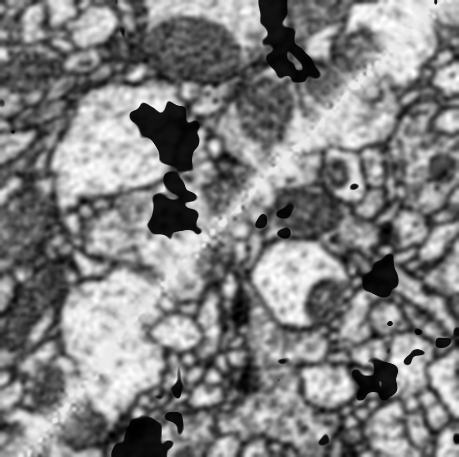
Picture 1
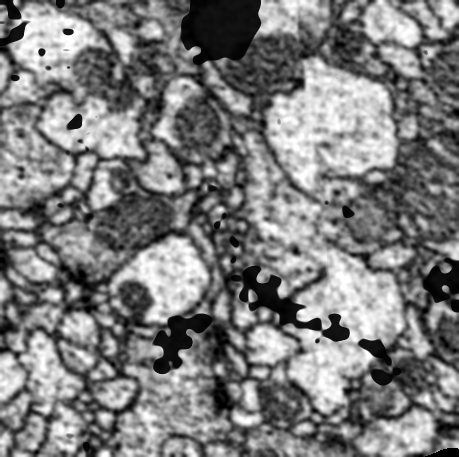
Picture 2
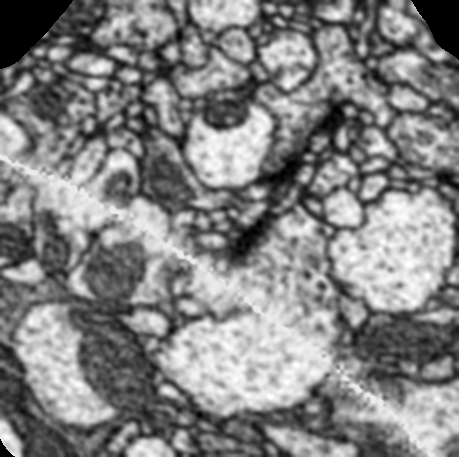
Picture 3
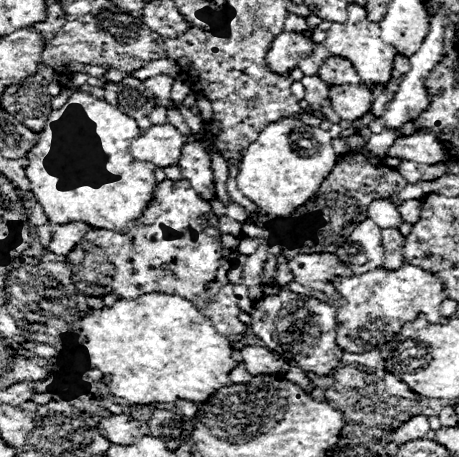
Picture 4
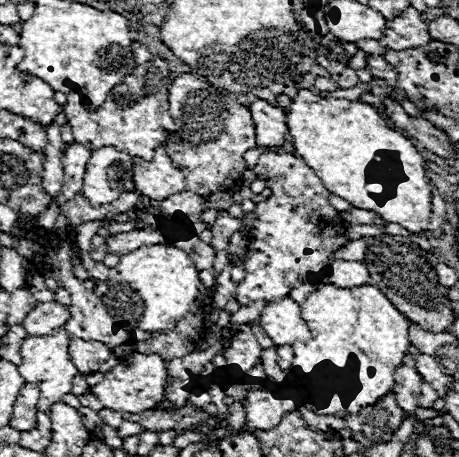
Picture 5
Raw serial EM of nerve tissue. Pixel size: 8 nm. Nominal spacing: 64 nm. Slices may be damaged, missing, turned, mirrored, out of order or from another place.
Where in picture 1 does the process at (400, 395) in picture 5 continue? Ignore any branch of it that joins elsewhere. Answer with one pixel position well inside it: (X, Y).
(55, 380)

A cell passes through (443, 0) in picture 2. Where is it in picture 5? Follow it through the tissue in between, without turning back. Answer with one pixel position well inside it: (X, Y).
(412, 31)

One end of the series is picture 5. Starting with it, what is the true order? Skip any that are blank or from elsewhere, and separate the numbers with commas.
5, 3, 1, 4, 2

